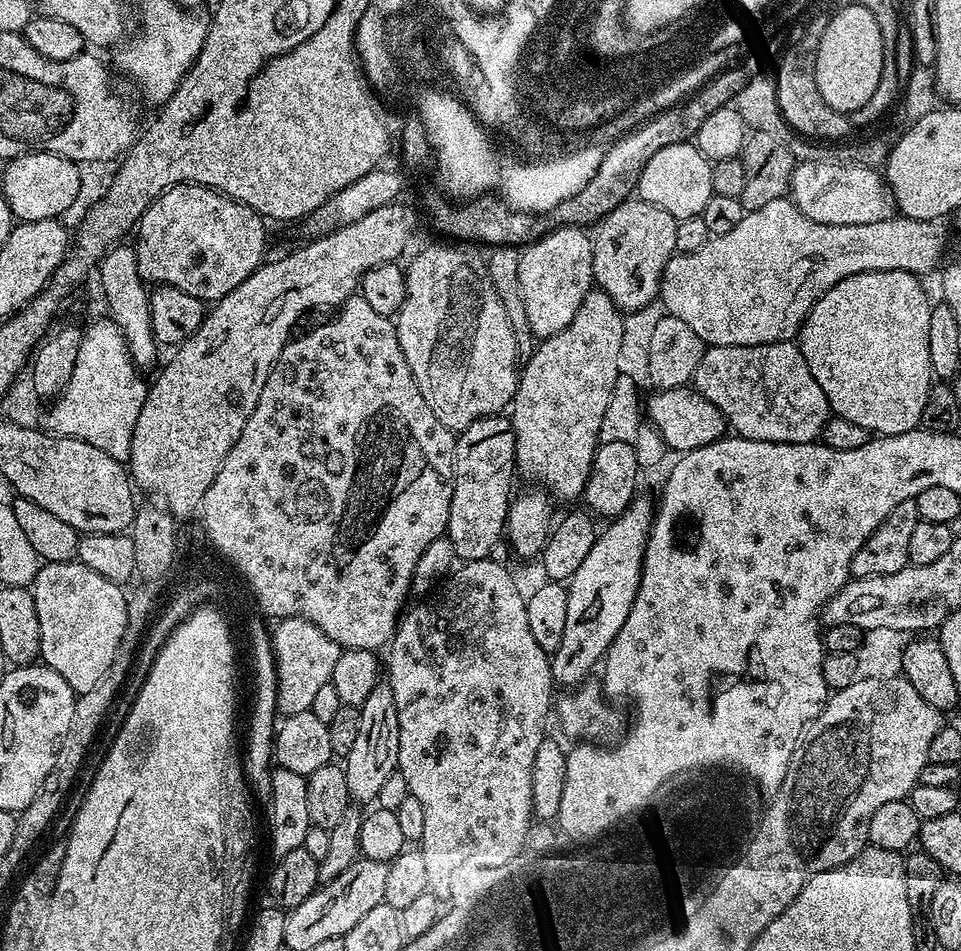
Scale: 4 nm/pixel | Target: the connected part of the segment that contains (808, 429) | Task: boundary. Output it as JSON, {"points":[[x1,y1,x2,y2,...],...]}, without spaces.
{"points":[[791,340,759,344,758,346,711,346,705,347,698,363,694,387,724,415,727,427,745,440,782,442,783,444,810,444,823,433,830,415,826,394,818,386,806,358,802,358,799,343]]}

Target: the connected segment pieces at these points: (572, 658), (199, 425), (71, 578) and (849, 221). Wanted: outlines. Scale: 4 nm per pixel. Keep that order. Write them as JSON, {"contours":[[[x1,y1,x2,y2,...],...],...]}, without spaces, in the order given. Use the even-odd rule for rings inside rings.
{"contours":[[[636,498,621,516,615,517,612,524,596,541,587,545,578,570,574,570,571,580,567,581,568,601,566,602,566,634,562,634,562,646,551,653,552,679,557,685,576,686,592,672,592,667,599,665,605,652,612,645,612,639,622,630,622,622,630,614,630,606,634,606,634,594,638,594,640,571,644,565,644,551,648,535,652,529,654,515,653,501]],[[393,202,382,206,378,210,370,210,370,214,366,214,366,218,358,218,358,222,354,222,350,226,342,226,337,232,309,239,307,241,308,245,305,248,300,248,297,252,296,250,289,251,288,256,281,261,267,261,261,264,258,271,250,274,250,278,246,278,246,282,242,282,234,290,230,290,230,294,226,294,221,300,217,300,211,305,210,311,205,315,200,329,189,340,185,340,183,344,173,351,176,353,169,358,168,365,157,374,156,381,151,381,148,397,142,406,142,414,138,414,138,426,134,426,132,453,128,456,126,464,130,469,130,475,135,487,141,493,144,491,149,492,152,496,157,496,160,499,157,501,163,502,168,511,176,518,188,516,191,512,195,513,199,509,200,503,206,498,206,490,210,490,210,486,214,482,222,462,226,462,226,454,230,454,230,446,234,446,234,442,238,442,238,434,242,434,242,426,250,418,250,414,262,394,262,386,266,386,266,378,270,374,270,370,276,365,276,360,282,354,282,350,288,345,289,339,293,335,292,327,299,322,300,315,303,312,310,311,311,308,318,307,319,304,333,304,333,306,343,304,349,296,359,289,360,280,374,266,391,264,401,259,399,256,403,254,404,247,411,242,412,231,416,228,415,210,403,208,402,205,403,203]],[[71,560,41,563,30,591,38,610,38,630,42,630,40,660,50,670,62,674,73,692,94,690,102,674,110,670,110,662,114,662,126,630,128,596,125,589]],[[829,158,823,162,802,160,792,175,790,199,814,222,834,226,862,226,866,222,891,220,897,215,896,199,888,181,875,167]]]}

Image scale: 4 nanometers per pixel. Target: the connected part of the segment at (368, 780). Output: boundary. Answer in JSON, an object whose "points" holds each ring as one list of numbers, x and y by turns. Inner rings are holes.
{"points":[[381,682,370,690,370,698,360,707,358,738,343,757,342,767,346,774,349,797,361,805,371,805,376,795,388,784,391,776,398,772,398,710,394,702,394,690,387,682]]}

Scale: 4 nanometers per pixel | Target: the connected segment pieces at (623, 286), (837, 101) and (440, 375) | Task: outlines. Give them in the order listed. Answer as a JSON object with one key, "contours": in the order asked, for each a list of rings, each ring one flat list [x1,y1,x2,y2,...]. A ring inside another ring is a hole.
{"contours":[[[639,198,622,202,622,206,601,219,592,236,595,287,605,292,625,313,638,312,659,297,662,274,677,255,675,233,676,219,666,214,666,210]],[[859,2,846,5,841,12,833,11,820,43,816,51,816,77,818,90,822,90,822,98,826,98,826,106,834,106,834,110,839,112,859,113,860,108,870,102,882,77,882,30,874,14,870,14,870,10,866,10,866,6]],[[440,242,424,248,412,260,412,265,407,265,404,277,404,301,399,312,394,317,398,342,402,346,402,354,406,354,406,362,418,382,418,390,422,390,422,398,426,398,426,406,434,410,434,418,442,422,442,426,451,428,453,433,459,434,487,416,503,413,509,407,516,393,518,379,518,360,516,364,516,351,518,345,514,338,514,330,510,330,510,318,506,318,506,309,502,307,502,298,498,298,498,290,494,290,494,282,490,282,488,262,485,253,479,247,468,242]]]}

